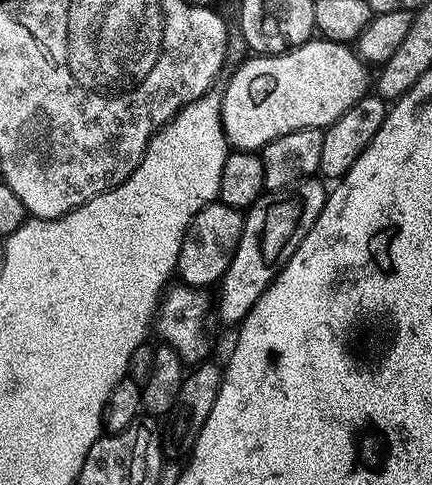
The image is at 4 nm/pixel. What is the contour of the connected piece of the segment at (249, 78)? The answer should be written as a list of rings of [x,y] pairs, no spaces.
[[[313,37],[307,43],[279,55],[259,55],[248,57],[222,87],[220,112],[222,113],[222,129],[229,144],[238,151],[259,152],[274,137],[282,137],[282,133],[294,133],[294,129],[326,128],[354,101],[369,94],[369,64],[365,63],[349,44],[335,43],[329,39]]]

